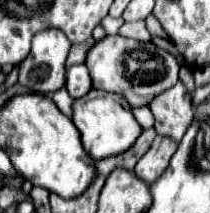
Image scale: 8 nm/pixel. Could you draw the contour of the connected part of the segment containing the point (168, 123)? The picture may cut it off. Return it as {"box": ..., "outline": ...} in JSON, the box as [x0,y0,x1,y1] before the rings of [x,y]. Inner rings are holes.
{"box":[149,81,193,141],"outline":[[[177,81],[171,89],[159,93],[159,97],[149,103],[149,109],[155,115],[155,131],[175,141],[181,141],[193,121],[191,93],[181,81]]]}

